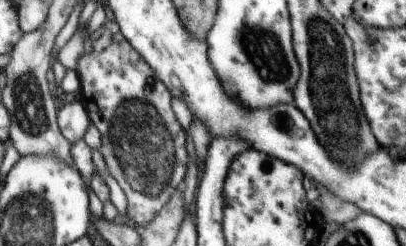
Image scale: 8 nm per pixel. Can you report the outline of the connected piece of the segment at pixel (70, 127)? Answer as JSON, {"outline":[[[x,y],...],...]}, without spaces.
{"outline":[[[81,97],[79,101],[68,103],[60,109],[59,121],[65,137],[73,143],[81,141],[93,125],[91,115]]]}

